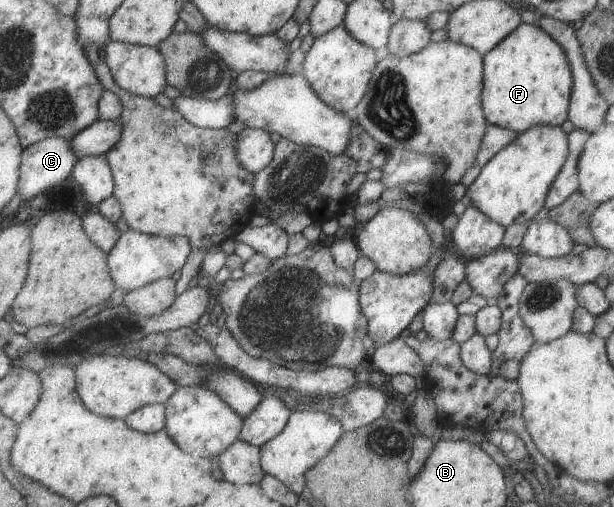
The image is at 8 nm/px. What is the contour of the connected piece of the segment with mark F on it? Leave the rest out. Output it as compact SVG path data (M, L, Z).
M518 23L512 32L485 52L482 58L481 105L488 124L521 133L536 125L556 126L567 120L572 90L571 70L563 48L548 33L540 30L540 27Z

